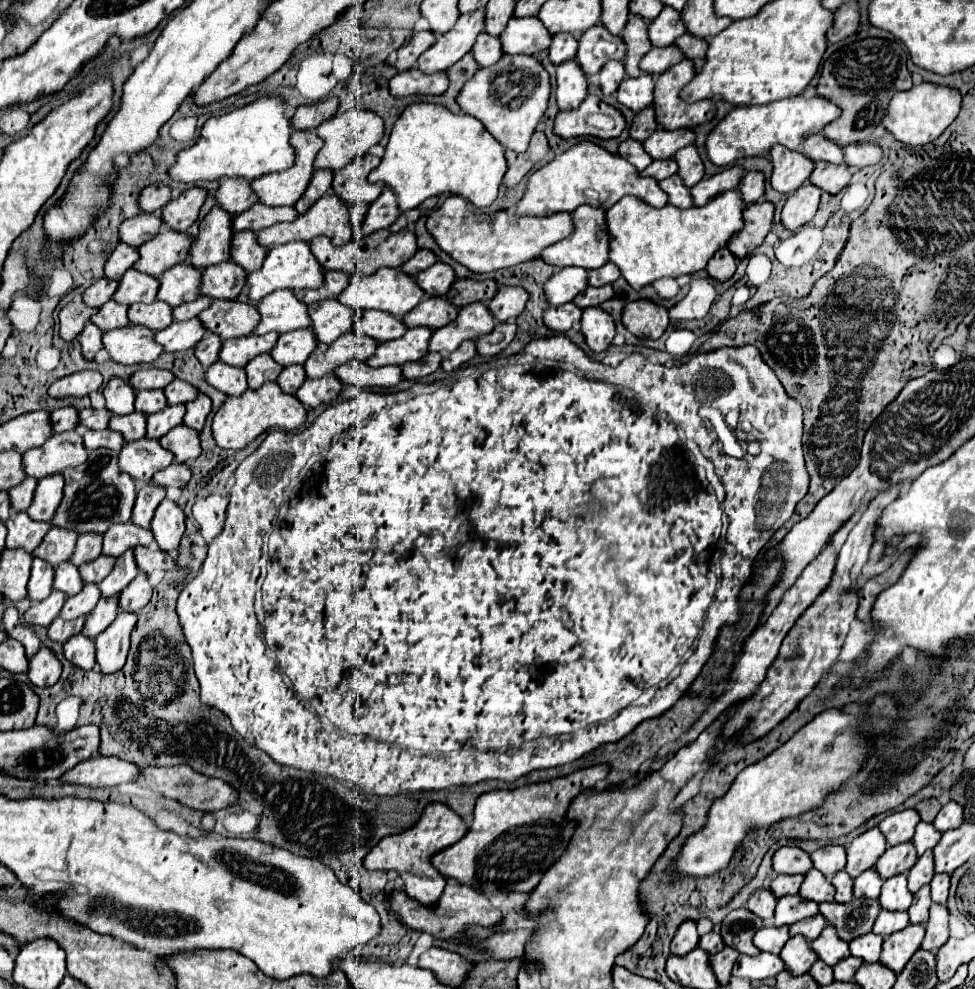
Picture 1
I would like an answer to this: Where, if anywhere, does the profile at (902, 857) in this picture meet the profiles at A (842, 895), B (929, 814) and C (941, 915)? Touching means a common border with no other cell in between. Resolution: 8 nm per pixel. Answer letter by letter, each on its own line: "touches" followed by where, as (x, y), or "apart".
A: apart
B: apart
C: apart

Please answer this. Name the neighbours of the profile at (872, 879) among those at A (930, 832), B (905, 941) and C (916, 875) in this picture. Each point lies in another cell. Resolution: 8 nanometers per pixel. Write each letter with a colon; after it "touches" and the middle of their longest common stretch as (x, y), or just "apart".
A: apart
B: apart
C: apart

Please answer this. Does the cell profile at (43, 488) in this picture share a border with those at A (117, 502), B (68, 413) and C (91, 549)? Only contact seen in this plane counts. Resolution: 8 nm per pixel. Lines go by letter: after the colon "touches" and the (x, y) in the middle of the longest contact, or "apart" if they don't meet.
A: touches (62, 497)
B: apart
C: apart

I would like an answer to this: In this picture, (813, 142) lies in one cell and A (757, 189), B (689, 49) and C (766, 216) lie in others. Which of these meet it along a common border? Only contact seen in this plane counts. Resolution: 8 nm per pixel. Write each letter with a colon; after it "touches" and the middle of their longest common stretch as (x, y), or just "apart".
A: apart
B: apart
C: apart

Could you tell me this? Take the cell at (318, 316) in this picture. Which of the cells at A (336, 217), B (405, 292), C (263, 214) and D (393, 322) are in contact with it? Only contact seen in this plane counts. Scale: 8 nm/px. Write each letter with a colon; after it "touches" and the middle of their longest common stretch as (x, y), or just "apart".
A: apart
B: touches (347, 306)
C: apart
D: touches (354, 322)

